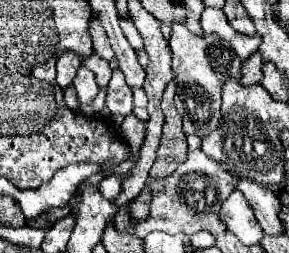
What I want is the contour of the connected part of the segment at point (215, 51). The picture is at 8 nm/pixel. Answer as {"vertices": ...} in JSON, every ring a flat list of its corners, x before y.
{"vertices":[[172,23,172,35,170,35,170,47,172,47,172,71,174,79,178,83,176,89,176,109,184,119,184,133,204,137,206,133,214,131,220,123,220,89,222,85,240,75,242,59,220,39,208,35,208,33,190,33,182,23]]}

